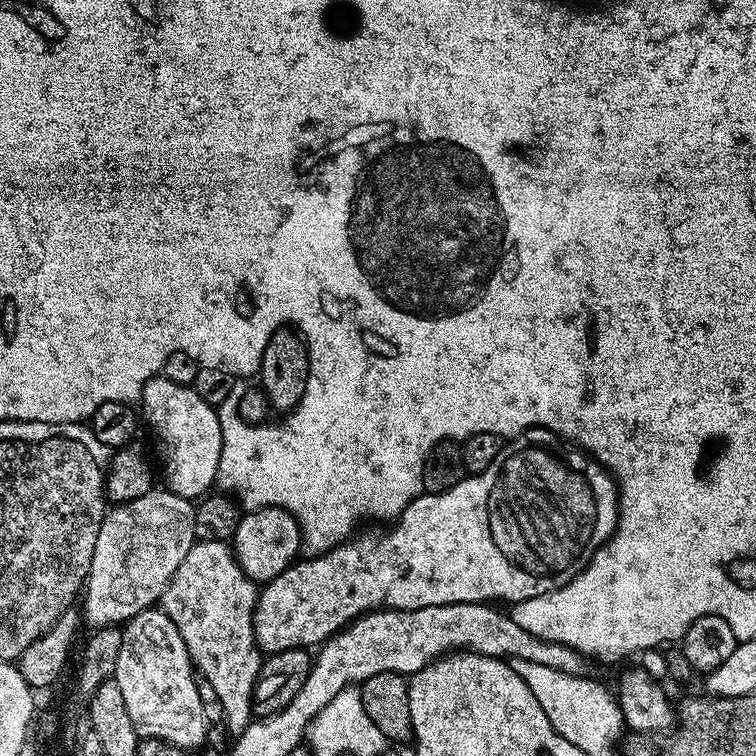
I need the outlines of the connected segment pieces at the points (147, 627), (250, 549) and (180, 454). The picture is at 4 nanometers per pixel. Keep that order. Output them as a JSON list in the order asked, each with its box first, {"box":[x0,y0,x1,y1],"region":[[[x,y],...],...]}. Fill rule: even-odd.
[{"box":[114,606,208,750],"region":[[[153,606],[142,610],[138,614],[134,614],[122,628],[122,650],[118,650],[118,658],[116,659],[116,670],[114,673],[114,679],[118,690],[122,690],[122,702],[126,706],[126,714],[130,716],[130,722],[134,724],[134,730],[137,737],[147,738],[149,740],[165,740],[167,744],[173,744],[179,748],[185,750],[191,750],[205,743],[205,736],[207,734],[208,724],[203,717],[201,699],[198,698],[199,683],[197,677],[194,675],[194,669],[192,666],[192,659],[188,657],[188,651],[186,646],[182,642],[182,636],[178,634],[178,628],[170,622],[170,618],[159,607]]]},{"box":[230,508,301,586],"region":[[[254,508],[241,515],[232,535],[230,547],[232,553],[236,555],[240,569],[256,581],[257,585],[263,586],[278,578],[278,574],[287,570],[289,564],[301,555],[300,524],[285,508]]]},{"box":[138,374,222,501],"region":[[[163,374],[144,384],[138,404],[144,407],[142,420],[152,427],[164,455],[167,491],[195,501],[216,484],[218,462],[222,458],[222,426],[219,411],[196,393],[195,387],[170,382]]]}]

